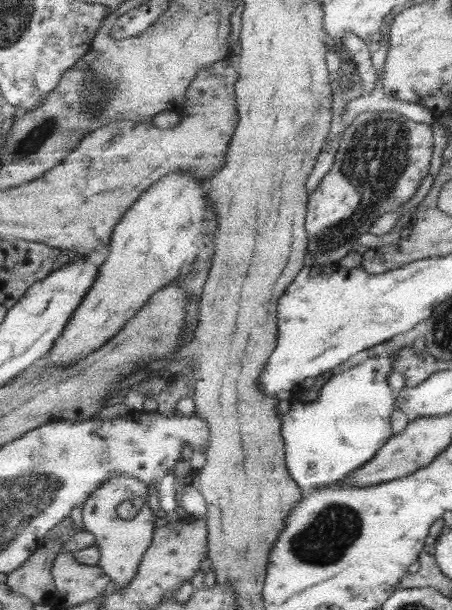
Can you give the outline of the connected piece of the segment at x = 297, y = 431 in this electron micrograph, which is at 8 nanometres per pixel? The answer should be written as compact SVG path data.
M380 347L364 362L333 375L320 388L316 400L303 402L295 398L281 403L286 463L299 487L341 486L344 479L370 462L392 436L389 415L393 397L387 379L394 370L394 359L388 347Z

